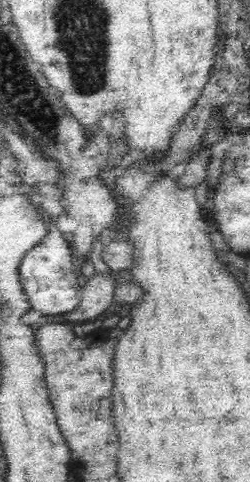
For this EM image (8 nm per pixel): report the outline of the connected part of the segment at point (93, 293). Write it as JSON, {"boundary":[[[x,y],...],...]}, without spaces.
{"boundary":[[[97,273],[87,278],[81,289],[79,305],[65,315],[68,323],[87,322],[109,309],[113,296],[117,293],[118,273]]]}

